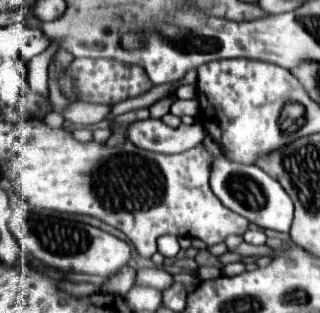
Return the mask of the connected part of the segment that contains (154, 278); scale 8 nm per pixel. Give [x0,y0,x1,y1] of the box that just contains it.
[135,267,173,291]

